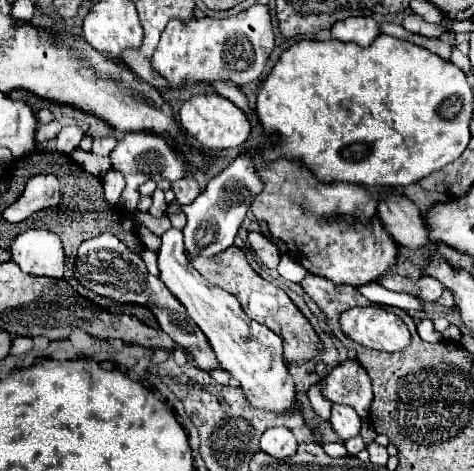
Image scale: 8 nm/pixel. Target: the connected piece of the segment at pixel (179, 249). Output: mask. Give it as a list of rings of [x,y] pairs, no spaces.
[[[170,228],[160,238],[162,246],[158,252],[158,268],[162,282],[184,304],[188,316],[208,336],[222,368],[232,378],[240,380],[248,402],[270,412],[300,410],[300,402],[296,402],[294,396],[294,380],[288,372],[288,366],[282,360],[282,338],[270,332],[268,326],[250,320],[232,294],[226,294],[224,290],[208,284],[192,268],[192,264],[186,258],[184,236],[180,230]]]

